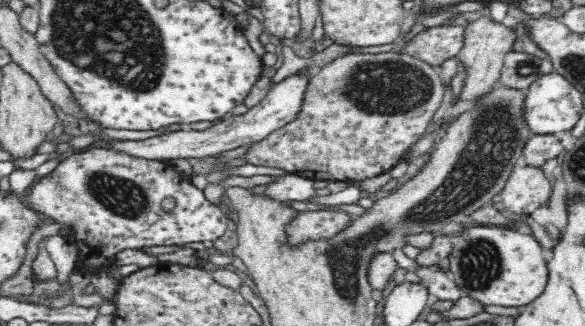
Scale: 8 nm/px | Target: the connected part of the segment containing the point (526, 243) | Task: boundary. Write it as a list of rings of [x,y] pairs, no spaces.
[[[468,225],[463,231],[466,239],[453,245],[450,255],[450,274],[464,296],[487,306],[518,307],[531,304],[545,291],[548,281],[548,262],[543,259],[541,243],[532,234],[521,230],[504,229],[503,226]]]

